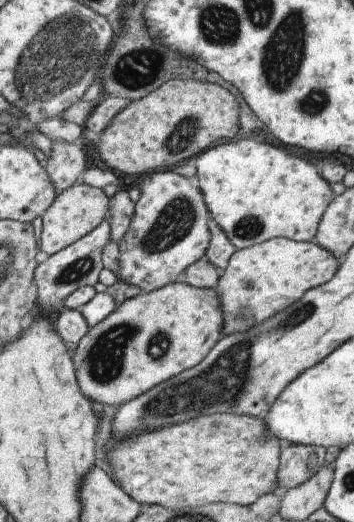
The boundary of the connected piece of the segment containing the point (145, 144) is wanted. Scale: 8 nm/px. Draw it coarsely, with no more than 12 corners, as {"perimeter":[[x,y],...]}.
{"perimeter":[[175,79],[130,102],[94,148],[126,184],[236,138],[238,106]]}

